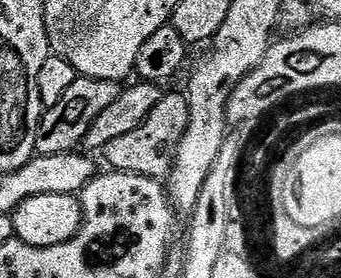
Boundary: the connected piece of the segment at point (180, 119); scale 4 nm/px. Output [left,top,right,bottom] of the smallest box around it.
[102,93,188,180]

